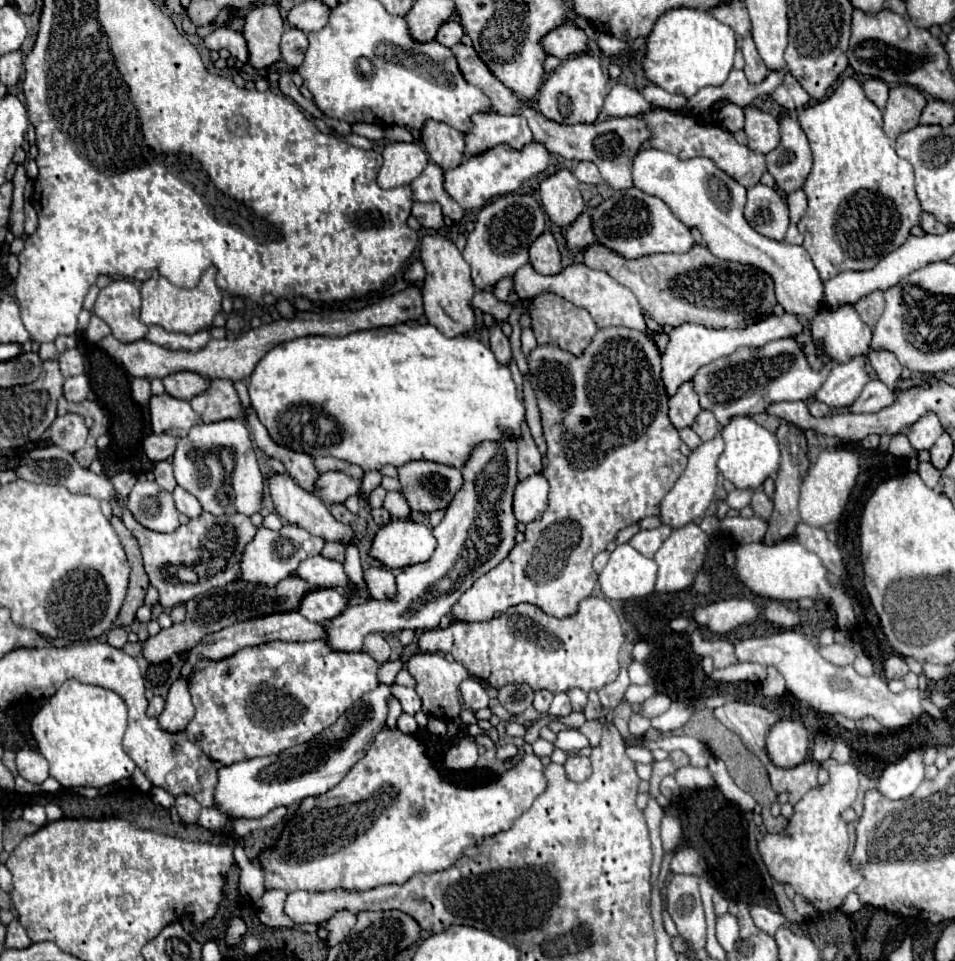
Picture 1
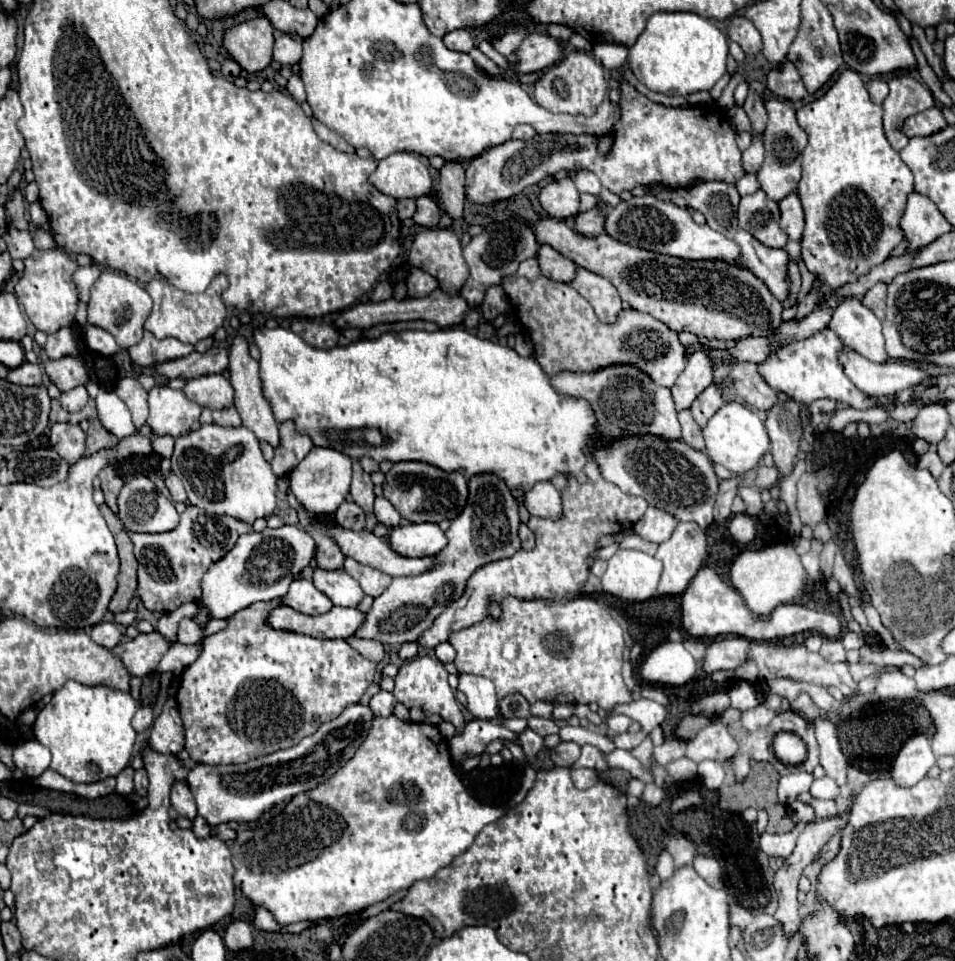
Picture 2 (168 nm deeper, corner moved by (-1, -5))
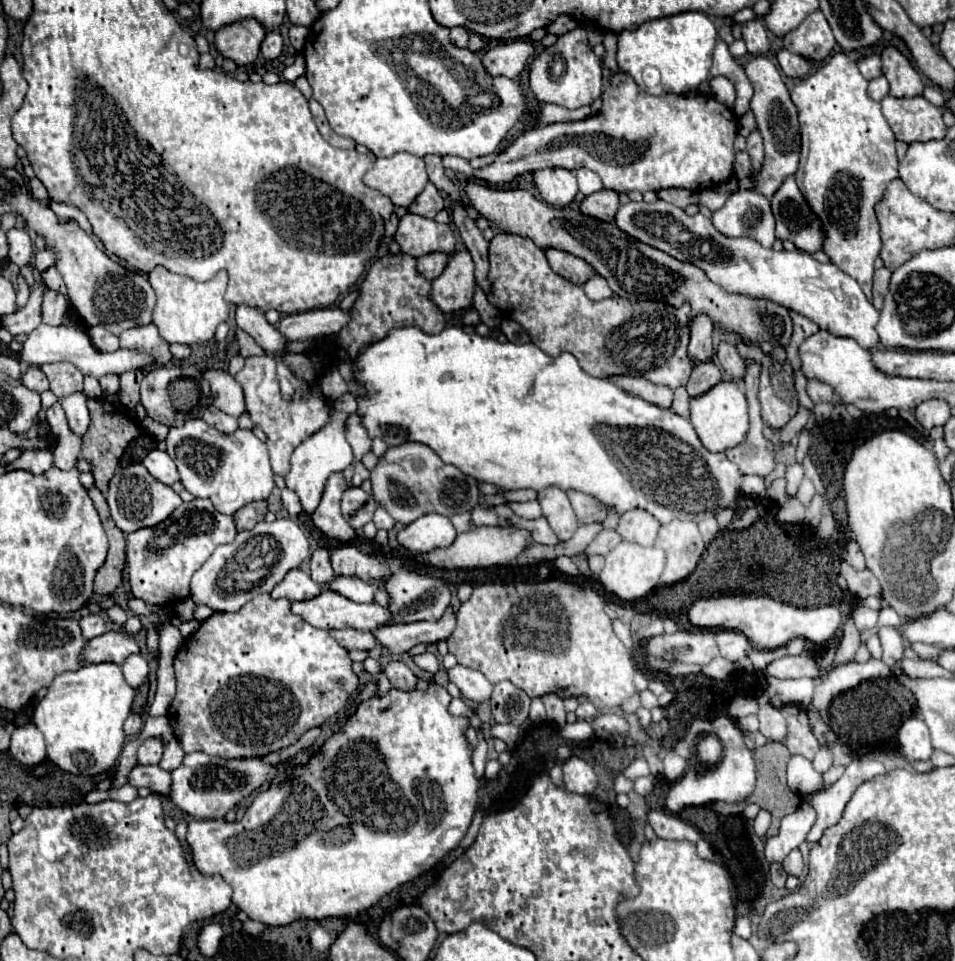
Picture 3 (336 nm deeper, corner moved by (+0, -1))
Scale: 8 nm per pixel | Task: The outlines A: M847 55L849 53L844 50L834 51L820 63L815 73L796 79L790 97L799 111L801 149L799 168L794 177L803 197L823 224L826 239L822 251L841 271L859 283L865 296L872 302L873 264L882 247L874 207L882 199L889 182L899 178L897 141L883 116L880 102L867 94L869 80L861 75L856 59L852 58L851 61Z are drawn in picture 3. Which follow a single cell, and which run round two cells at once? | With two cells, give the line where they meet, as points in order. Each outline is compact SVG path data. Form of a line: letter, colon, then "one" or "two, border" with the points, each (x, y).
A: one

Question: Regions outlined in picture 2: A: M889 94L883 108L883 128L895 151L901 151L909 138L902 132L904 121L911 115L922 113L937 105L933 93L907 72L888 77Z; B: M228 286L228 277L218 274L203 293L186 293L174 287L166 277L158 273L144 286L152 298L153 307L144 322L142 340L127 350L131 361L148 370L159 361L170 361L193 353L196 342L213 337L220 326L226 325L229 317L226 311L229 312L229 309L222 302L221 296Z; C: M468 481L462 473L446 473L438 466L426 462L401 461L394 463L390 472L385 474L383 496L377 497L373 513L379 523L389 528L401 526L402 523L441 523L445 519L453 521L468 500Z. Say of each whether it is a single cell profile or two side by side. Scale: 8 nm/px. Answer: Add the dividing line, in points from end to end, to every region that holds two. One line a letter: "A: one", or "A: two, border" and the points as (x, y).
A: one
B: two, border (144, 330), (149, 330), (158, 338), (173, 336), (193, 345)
C: two, border (382, 496), (394, 507), (404, 522)

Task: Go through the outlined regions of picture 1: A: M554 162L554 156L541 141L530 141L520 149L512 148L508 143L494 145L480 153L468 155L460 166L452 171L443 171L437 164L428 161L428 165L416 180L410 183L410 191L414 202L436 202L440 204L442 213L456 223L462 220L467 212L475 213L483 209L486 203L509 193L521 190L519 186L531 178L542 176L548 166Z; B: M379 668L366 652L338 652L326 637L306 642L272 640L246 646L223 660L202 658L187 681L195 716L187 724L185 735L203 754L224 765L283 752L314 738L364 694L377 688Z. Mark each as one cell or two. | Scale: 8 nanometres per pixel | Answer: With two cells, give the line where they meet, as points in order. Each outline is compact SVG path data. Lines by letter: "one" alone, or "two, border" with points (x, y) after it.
A: two, border (444, 171), (444, 190), (465, 212)
B: one

